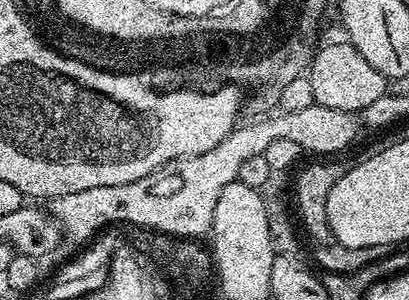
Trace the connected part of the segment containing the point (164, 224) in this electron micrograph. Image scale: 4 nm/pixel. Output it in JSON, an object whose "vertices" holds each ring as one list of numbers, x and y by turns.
{"vertices":[[318,105,298,112,276,112,271,116,273,118,265,122,237,125,232,134,226,136,222,144,214,144,210,152,167,162,159,170,150,172,150,176,142,176,142,180,134,180,130,184,110,184,106,188,86,188,86,192,51,199,50,213,59,222,61,231,79,244,95,239,99,235,96,233,111,222,129,222,132,226,149,226,152,232,199,239,212,229,214,208,218,208,222,188,237,181,238,168,242,168,250,156,264,154,274,140,294,140,301,151,308,153,309,150,316,154,312,156,336,156,362,130,357,115]]}

